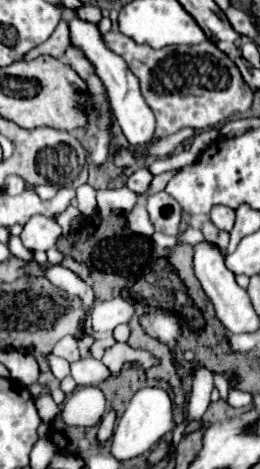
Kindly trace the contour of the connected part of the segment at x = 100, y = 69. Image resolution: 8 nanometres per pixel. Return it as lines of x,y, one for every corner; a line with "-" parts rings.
76,16
72,18
70,22
70,36
72,36
72,44
76,44
78,48
84,50
86,58
94,64
98,76
102,78
102,82
106,84
106,90
108,90
108,96
110,96
110,104
112,104
112,112
126,136
126,140
130,142
132,148
142,148
142,146
148,146
154,138
154,116
152,116
152,110
148,108
148,104
144,102
142,94
140,94
140,84
136,80
136,76
130,72
130,68
126,66
126,62
114,54
112,50
106,48
96,24
88,24
88,22
82,22
78,20

